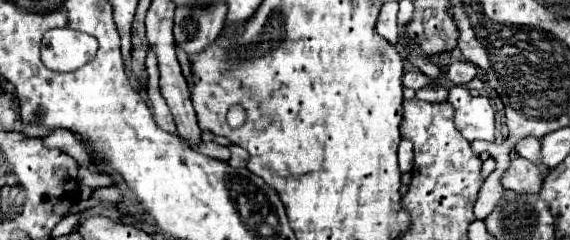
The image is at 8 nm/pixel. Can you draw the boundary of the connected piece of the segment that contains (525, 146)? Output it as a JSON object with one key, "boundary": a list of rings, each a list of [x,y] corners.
{"boundary":[[[520,139],[520,141],[516,143],[514,151],[516,151],[520,157],[524,157],[524,159],[532,161],[534,165],[542,167],[542,169],[544,169],[544,175],[548,173],[548,169],[546,169],[544,165],[540,165],[540,141],[538,141],[538,139]]]}

